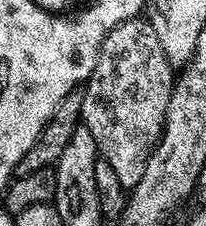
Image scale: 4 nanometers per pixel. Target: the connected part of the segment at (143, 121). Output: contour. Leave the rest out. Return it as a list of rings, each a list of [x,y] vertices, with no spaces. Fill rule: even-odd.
[[[144,17],[127,19],[110,29],[100,46],[92,76],[83,84],[84,100],[80,114],[82,125],[90,129],[90,133],[94,133],[99,158],[114,168],[114,173],[118,173],[118,181],[122,181],[125,189],[138,185],[138,181],[142,181],[142,173],[146,173],[146,161],[150,161],[152,150],[158,146],[164,132],[164,122],[174,86],[174,68],[168,64],[156,29],[157,24],[147,23]]]

